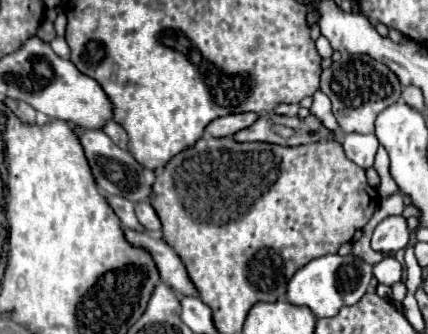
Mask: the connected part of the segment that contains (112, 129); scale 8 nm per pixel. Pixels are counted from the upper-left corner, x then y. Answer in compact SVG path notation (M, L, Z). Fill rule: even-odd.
M108 120L108 122L104 124L102 132L104 132L104 134L108 134L108 136L110 136L110 140L112 140L116 146L126 148L126 144L128 144L128 136L126 136L126 132L124 132L124 128L122 128L120 124L116 124L114 120Z

